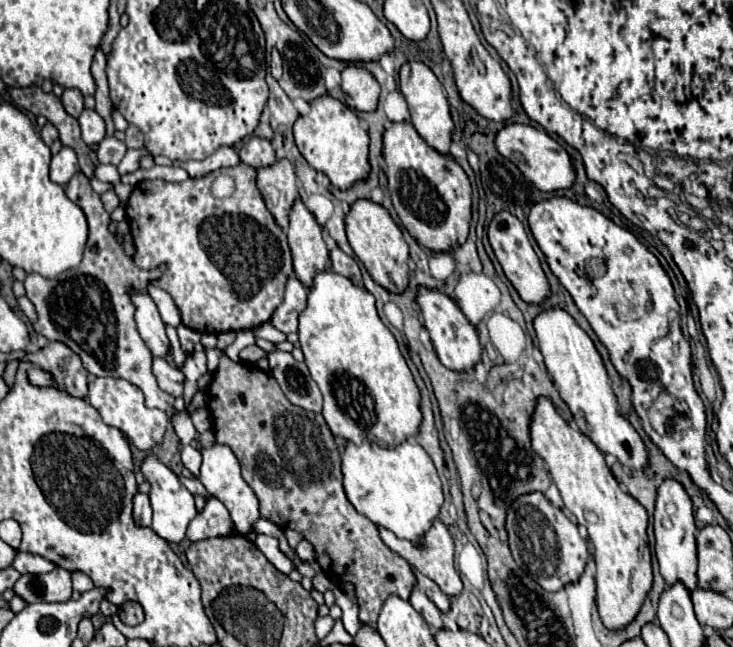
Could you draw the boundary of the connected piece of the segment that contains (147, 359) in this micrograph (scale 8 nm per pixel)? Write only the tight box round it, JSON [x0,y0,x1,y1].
[24,171,178,419]

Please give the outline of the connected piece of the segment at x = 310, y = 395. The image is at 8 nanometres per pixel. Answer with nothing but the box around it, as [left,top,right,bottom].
[270,351,322,411]

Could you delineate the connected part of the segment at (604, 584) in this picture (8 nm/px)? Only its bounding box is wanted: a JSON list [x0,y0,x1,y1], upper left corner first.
[530,397,652,629]

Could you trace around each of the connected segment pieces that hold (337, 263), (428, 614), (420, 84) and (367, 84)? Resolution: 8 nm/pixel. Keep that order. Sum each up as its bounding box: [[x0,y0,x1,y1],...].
[[330,247,362,285],[410,587,444,631],[400,61,454,153],[340,65,380,111]]

